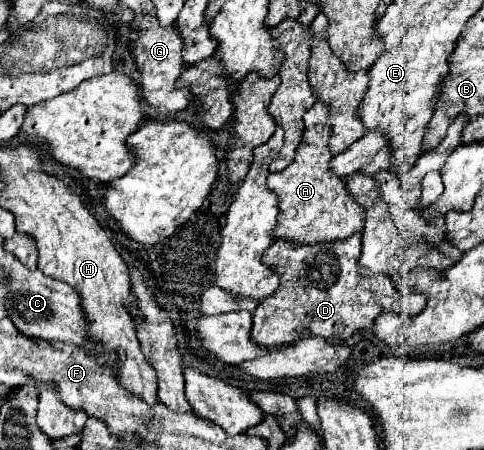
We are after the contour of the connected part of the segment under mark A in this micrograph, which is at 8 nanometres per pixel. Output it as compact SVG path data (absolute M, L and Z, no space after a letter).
M313 106L303 116L305 132L301 144L295 150L295 160L281 172L269 174L267 190L277 196L277 226L273 230L273 240L285 240L293 246L313 246L313 244L327 244L335 240L345 240L363 226L363 210L357 206L349 194L345 194L345 182L337 182L333 174L329 174L329 130L325 130L325 110L321 106Z

